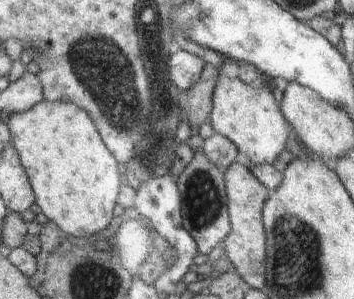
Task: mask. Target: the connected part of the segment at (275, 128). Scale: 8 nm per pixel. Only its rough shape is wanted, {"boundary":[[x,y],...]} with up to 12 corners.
{"boundary":[[223,75],[213,89],[215,133],[250,164],[271,165],[289,122],[269,89]]}

